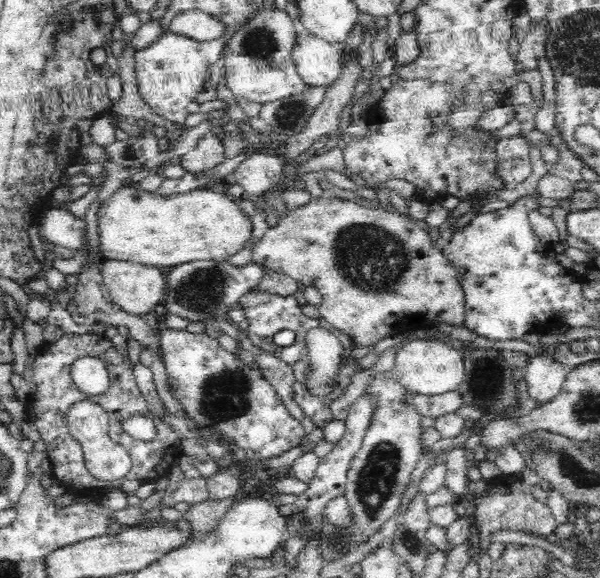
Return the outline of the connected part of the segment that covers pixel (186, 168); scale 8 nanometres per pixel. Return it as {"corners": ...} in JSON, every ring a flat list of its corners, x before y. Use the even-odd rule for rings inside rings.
{"corners":[[209,132,199,140,193,151,180,156,180,168,186,173,204,173,220,165,226,156,219,137]]}

